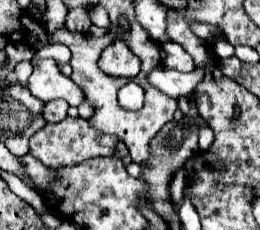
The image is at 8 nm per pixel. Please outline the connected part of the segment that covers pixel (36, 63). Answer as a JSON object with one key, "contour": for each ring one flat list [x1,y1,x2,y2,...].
{"contour":[[51,58,33,60,33,74,29,76,27,88,43,102,63,98,69,102,69,106,79,106,85,100,83,90,71,78,61,74]]}

